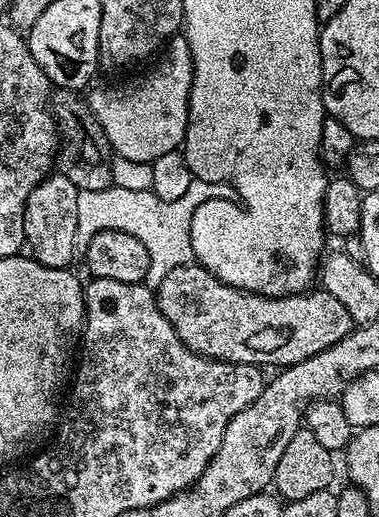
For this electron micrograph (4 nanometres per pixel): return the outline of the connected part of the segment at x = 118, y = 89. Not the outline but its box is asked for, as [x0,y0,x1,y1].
[88,35,194,163]

